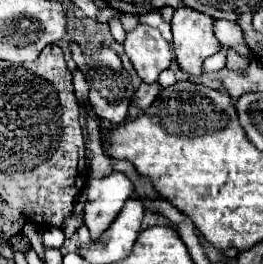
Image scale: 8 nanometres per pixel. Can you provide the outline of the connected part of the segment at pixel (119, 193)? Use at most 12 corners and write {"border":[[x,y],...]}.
{"border":[[120,171],[88,179],[84,223],[92,237],[132,193]]}

